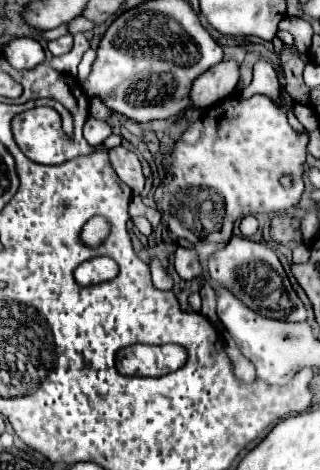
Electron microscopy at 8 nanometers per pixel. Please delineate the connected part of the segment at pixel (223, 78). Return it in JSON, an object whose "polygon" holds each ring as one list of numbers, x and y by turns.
{"polygon":[[223,60,213,68,209,68,193,84,193,92,191,92,193,106,205,108,223,100,227,94,231,94,231,90,237,88,239,74,241,74,241,66,237,60]]}

